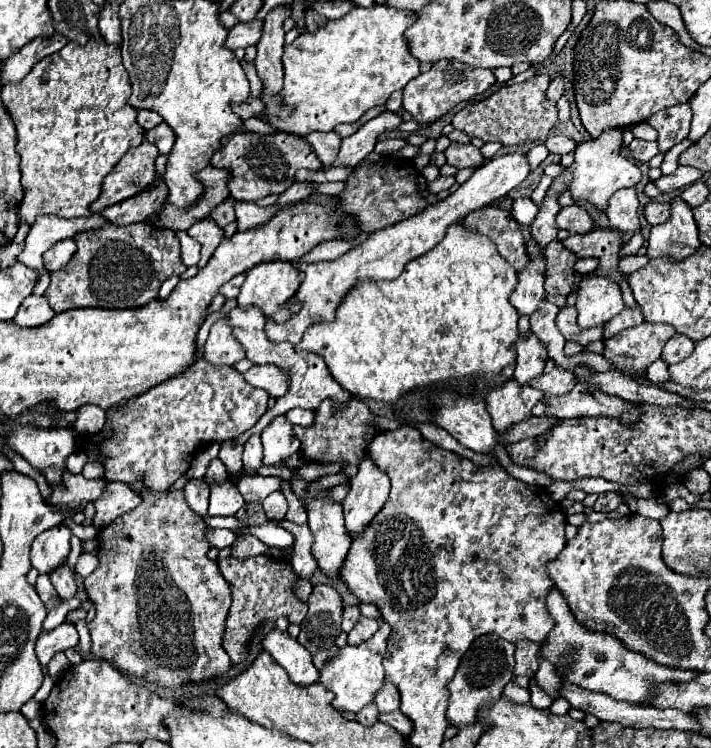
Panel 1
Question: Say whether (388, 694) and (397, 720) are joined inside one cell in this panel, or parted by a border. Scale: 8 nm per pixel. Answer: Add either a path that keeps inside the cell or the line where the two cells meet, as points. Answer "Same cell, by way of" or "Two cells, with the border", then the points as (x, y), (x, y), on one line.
Two cells, with the border (379, 713), (388, 713), (400, 709)

